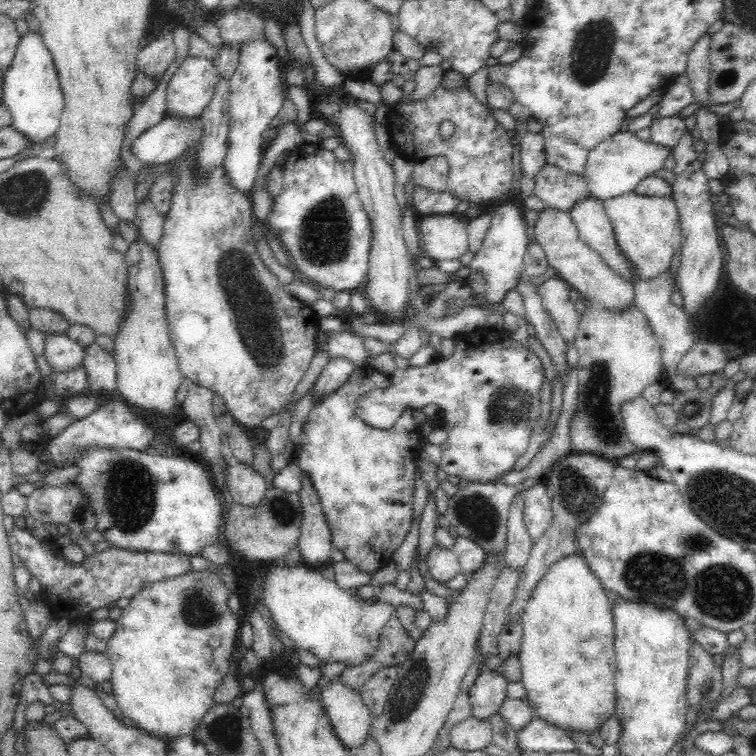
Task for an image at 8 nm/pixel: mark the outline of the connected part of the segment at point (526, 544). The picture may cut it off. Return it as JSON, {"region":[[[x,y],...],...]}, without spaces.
{"region":[[[522,485],[522,489],[514,496],[510,512],[508,512],[507,547],[503,557],[506,566],[520,569],[520,572],[527,563],[533,547],[532,538],[529,536],[523,520],[525,490],[525,485]]]}

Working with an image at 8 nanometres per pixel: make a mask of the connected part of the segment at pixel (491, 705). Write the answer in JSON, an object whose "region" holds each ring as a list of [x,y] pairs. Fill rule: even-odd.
{"region":[[[500,669],[480,673],[468,691],[471,702],[471,716],[480,719],[492,718],[506,698],[506,677]]]}

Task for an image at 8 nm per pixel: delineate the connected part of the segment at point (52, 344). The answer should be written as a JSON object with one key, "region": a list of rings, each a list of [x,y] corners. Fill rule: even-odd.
{"region":[[[45,333],[44,354],[53,372],[76,368],[83,362],[84,347],[70,339],[67,333]]]}

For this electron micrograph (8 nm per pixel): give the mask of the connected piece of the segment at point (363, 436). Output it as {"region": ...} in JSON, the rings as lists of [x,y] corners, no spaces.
{"region":[[[372,364],[366,366],[356,367],[354,374],[336,392],[326,394],[324,400],[314,404],[302,426],[295,452],[297,466],[302,474],[311,479],[317,491],[330,528],[333,548],[341,550],[345,559],[352,561],[362,572],[371,574],[390,560],[392,552],[402,545],[410,532],[414,508],[415,462],[423,445],[423,436],[420,425],[414,421],[411,408],[403,410],[398,422],[385,429],[370,426],[357,415],[355,410],[359,396],[391,383],[390,375],[380,372]]]}

